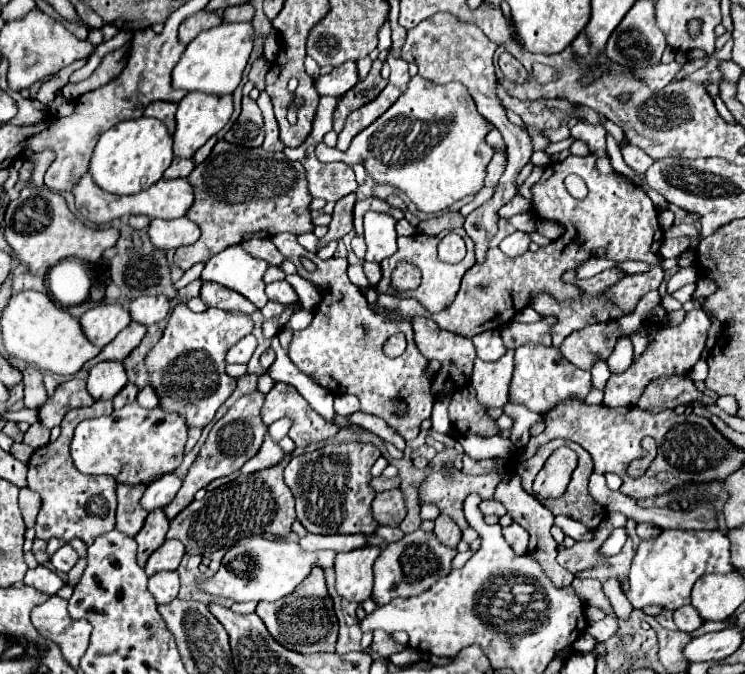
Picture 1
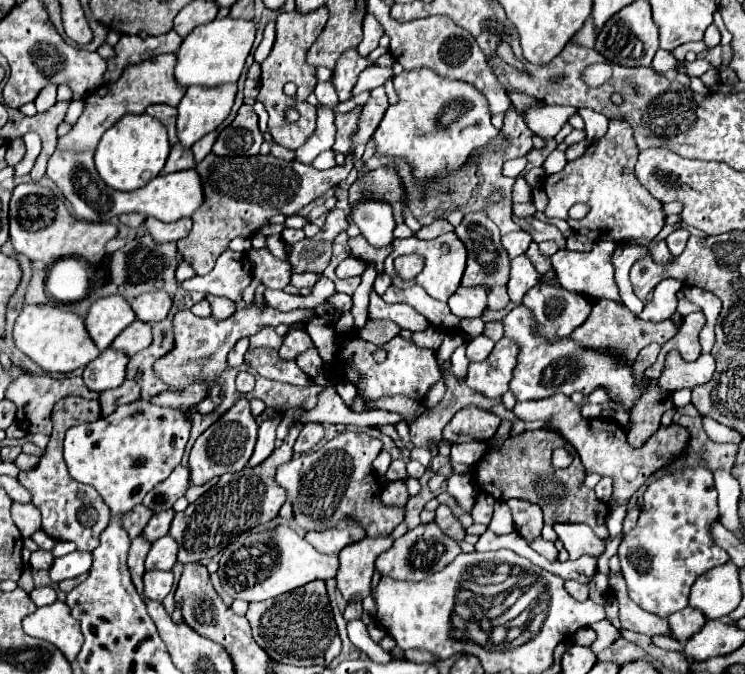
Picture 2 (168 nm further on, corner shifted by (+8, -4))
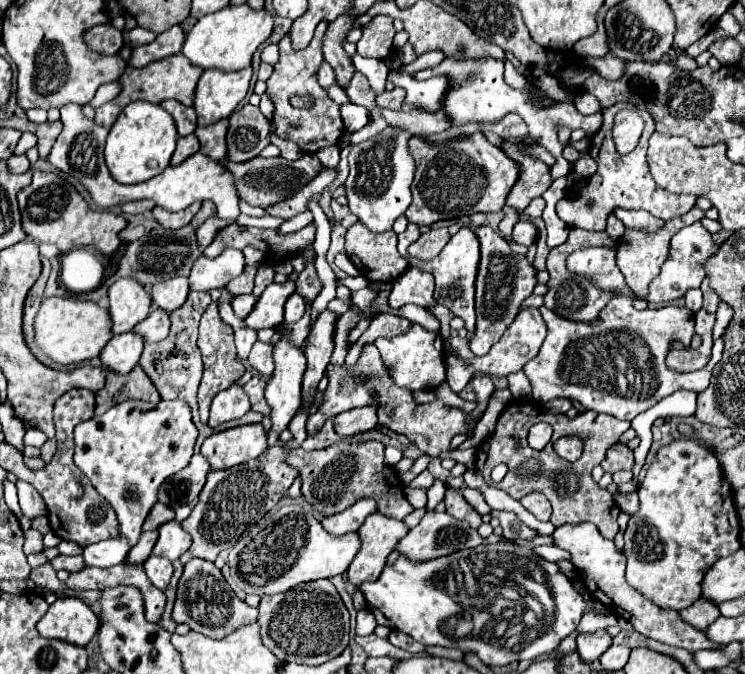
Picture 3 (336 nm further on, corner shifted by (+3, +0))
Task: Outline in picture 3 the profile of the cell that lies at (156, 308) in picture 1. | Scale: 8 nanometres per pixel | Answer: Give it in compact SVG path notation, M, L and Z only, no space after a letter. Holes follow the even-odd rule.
M183 276L165 280L165 282L157 282L151 288L151 298L153 298L153 308L161 308L167 312L177 310L179 306L185 304L189 294L189 282Z

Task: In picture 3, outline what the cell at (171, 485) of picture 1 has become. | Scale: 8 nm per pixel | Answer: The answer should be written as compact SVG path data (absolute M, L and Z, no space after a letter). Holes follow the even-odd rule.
M195 454L183 470L169 476L159 488L159 502L169 508L177 508L181 504L191 504L205 486L205 478L209 474L209 462L203 454Z

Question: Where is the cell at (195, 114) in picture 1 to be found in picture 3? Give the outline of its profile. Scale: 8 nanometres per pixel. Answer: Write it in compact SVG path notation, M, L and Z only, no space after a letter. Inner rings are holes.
M251 66L237 72L205 70L199 78L195 96L195 112L199 116L199 126L227 118L245 98L251 76Z

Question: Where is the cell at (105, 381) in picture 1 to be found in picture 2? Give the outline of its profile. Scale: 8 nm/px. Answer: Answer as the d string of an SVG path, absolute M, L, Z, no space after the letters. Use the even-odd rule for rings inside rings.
M108 348L84 368L84 384L94 392L118 388L124 380L126 364L128 356L124 356L124 352Z

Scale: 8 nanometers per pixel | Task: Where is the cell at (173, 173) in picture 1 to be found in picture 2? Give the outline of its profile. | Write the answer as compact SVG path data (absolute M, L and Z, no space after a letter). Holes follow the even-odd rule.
M180 144L172 146L170 156L166 160L166 166L162 168L160 174L172 174L172 172L180 172L180 170L190 170L194 168L196 162L192 158L192 150L182 150Z

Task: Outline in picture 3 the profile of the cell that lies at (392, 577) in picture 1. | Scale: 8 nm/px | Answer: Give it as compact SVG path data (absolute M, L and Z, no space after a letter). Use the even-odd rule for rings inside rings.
M427 512L421 522L409 530L409 534L397 544L395 550L399 550L401 554L405 554L411 560L423 562L423 560L431 560L431 558L439 558L439 556L447 556L453 554L457 550L463 548L475 548L483 542L483 538L479 536L479 532L475 528L469 526L469 522L457 520L453 516L449 516L447 512L439 514L439 512Z

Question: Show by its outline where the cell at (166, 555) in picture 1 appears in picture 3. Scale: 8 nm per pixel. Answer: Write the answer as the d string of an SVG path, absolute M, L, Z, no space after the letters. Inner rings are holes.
M171 520L159 528L159 540L153 548L155 556L165 556L169 560L177 560L191 546L191 536L183 530L181 522Z

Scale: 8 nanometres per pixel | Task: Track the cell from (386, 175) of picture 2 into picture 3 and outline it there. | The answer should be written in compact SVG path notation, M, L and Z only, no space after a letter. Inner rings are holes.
M481 132L459 136L445 144L429 144L423 136L415 136L409 150L415 158L417 170L411 184L413 202L405 216L417 226L431 226L439 220L461 218L475 212L497 212L503 208L513 182L517 182L519 166L497 146L487 142Z

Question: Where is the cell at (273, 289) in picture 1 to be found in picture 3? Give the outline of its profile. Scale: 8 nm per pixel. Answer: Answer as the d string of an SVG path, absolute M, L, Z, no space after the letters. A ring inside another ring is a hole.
M293 294L293 298L289 298L289 302L285 304L285 322L293 324L303 314L305 314L305 300L299 294Z

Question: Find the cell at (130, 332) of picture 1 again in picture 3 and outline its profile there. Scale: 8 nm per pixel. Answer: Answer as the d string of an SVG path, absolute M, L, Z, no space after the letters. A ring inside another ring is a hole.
M153 310L133 330L137 330L139 334L143 334L145 342L159 342L159 340L165 340L165 336L169 334L169 326L171 326L169 314L165 310Z

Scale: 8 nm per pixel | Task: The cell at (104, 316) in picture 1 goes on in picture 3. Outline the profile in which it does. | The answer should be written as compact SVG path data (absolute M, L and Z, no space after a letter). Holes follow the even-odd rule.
M121 278L109 288L113 334L131 332L151 312L149 290L133 278Z

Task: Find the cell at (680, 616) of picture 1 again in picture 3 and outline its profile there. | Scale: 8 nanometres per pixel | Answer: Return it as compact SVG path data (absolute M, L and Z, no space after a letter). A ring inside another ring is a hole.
M697 600L693 606L689 606L689 608L685 608L685 610L681 610L681 616L683 616L683 620L687 620L691 626L695 626L695 628L699 628L699 630L705 630L709 624L713 624L719 616L721 616L721 612L719 612L719 608L711 602L711 600Z

